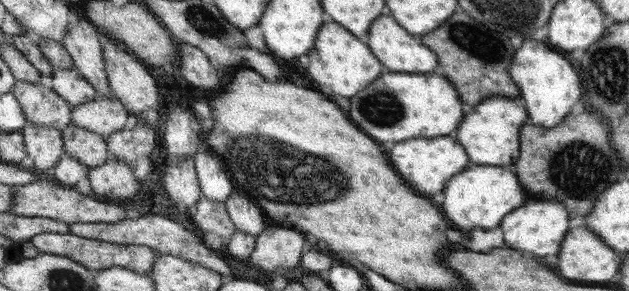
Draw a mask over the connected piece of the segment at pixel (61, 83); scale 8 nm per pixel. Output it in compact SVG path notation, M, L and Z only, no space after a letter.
M76 68L54 71L51 76L51 89L72 107L95 101L97 98L97 90L87 83Z

